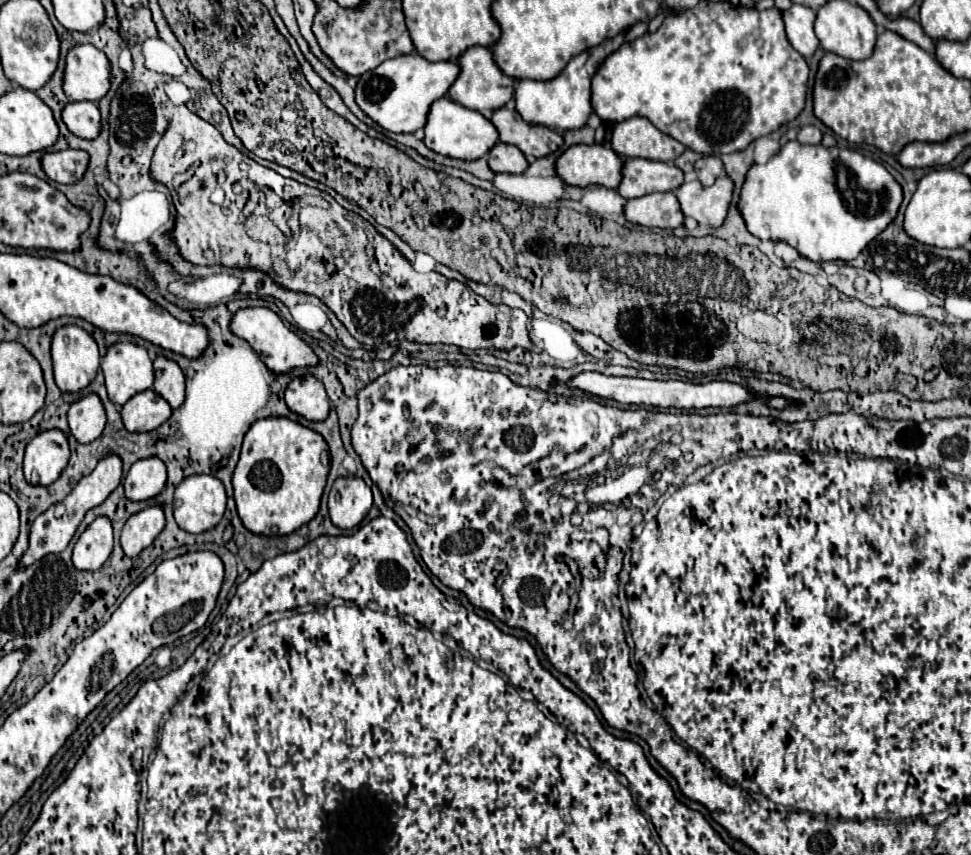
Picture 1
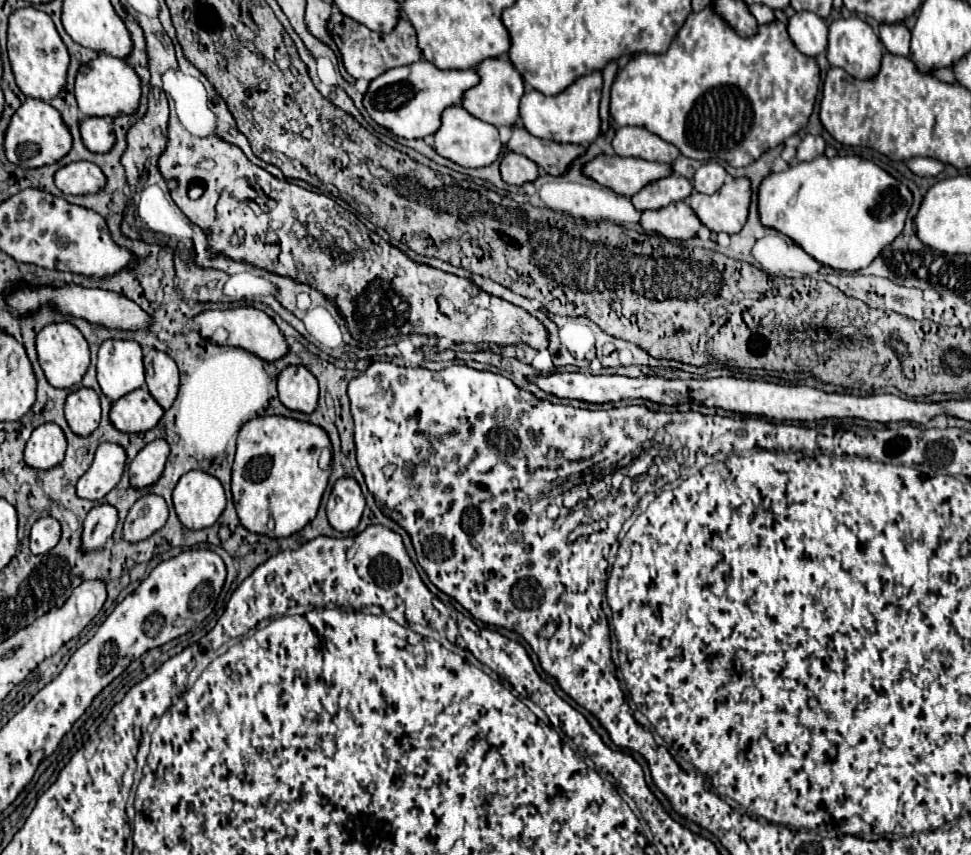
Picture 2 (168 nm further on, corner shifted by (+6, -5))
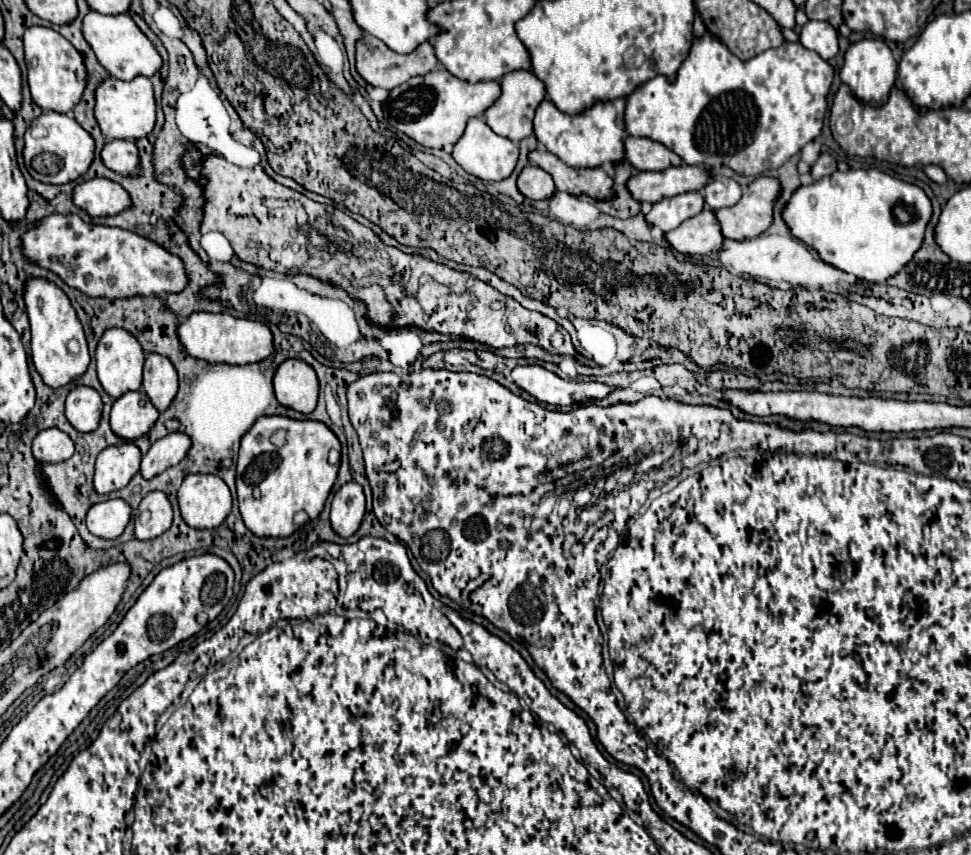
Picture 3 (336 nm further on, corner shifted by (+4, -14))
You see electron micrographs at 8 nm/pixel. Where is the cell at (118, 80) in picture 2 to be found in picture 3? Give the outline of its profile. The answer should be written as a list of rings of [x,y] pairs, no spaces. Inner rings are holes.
[[[138,76],[128,82],[122,82],[116,78],[104,80],[104,84],[100,84],[96,90],[94,114],[108,142],[118,140],[118,138],[138,140],[138,138],[148,136],[156,124],[156,100],[154,100],[152,82],[146,76]]]

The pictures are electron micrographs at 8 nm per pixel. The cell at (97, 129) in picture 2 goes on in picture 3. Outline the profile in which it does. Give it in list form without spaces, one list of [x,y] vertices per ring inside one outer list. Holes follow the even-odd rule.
[[[112,140],[106,142],[102,148],[104,164],[122,176],[134,176],[136,168],[140,166],[138,148],[132,140]]]

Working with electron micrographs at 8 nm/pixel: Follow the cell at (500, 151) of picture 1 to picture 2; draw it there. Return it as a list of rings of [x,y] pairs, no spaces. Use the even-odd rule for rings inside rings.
[[[508,151],[500,159],[500,175],[502,175],[504,183],[522,185],[522,183],[534,181],[538,177],[538,165],[524,155]]]

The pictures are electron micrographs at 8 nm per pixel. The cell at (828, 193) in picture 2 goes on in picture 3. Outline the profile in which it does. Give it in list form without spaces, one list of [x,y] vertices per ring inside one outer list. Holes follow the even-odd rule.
[[[876,168],[848,170],[824,176],[812,186],[800,186],[784,208],[784,220],[792,234],[812,246],[820,258],[848,274],[856,274],[864,282],[886,282],[896,276],[920,250],[926,226],[932,218],[932,202],[916,184],[892,178]]]

